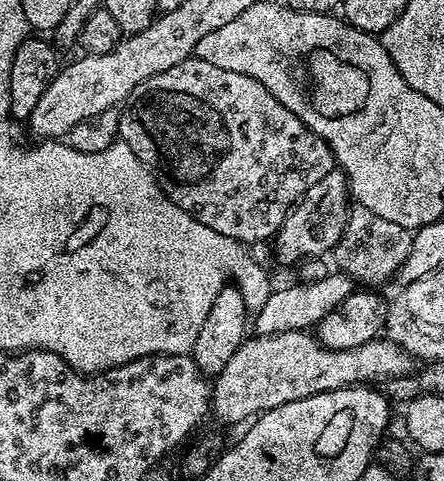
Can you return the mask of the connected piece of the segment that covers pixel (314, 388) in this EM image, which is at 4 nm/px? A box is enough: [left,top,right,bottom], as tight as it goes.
[211,330,414,424]

